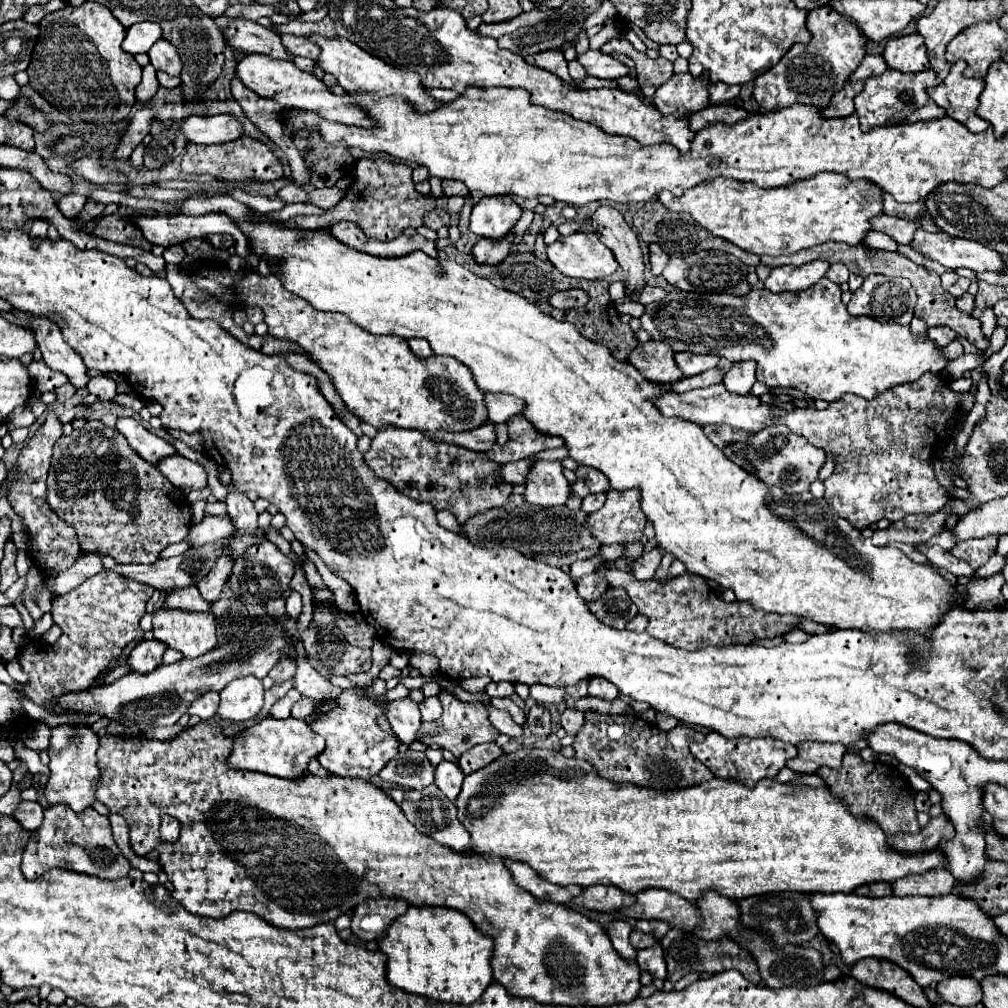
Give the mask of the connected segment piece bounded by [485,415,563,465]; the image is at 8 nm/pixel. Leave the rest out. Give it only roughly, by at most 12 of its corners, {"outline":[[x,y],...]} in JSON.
{"outline":[[525,417],[507,421],[507,445],[495,443],[487,459],[505,465],[537,451],[563,447],[541,435]]}

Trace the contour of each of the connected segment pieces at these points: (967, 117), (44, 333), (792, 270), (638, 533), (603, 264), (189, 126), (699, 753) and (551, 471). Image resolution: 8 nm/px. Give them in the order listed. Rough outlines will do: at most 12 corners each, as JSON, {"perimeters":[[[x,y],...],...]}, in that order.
{"perimeters":[[[965,61],[929,89],[945,113],[971,131],[991,125],[977,117],[983,79],[963,77]],[[11,309],[29,323],[51,369],[65,373],[77,389],[89,377],[81,357],[53,321]],[[829,263],[775,267],[765,281],[773,293],[815,285]],[[639,489],[607,491],[587,515],[601,545],[635,543],[647,519]],[[599,233],[559,237],[547,257],[563,275],[605,279],[619,269]],[[231,115],[187,117],[179,123],[189,143],[243,137]],[[711,731],[691,753],[715,777],[751,789],[797,747]],[[537,461],[525,481],[525,501],[565,505],[569,481],[559,461]]]}

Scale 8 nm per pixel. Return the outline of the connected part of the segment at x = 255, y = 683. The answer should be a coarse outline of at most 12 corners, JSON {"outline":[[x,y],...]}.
{"outline":[[257,677],[231,681],[217,717],[253,719],[263,705]]}

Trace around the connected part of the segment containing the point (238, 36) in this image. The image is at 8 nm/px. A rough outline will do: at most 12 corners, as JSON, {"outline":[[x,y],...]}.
{"outline":[[229,19],[223,39],[243,53],[293,61],[279,33],[249,19]]}

